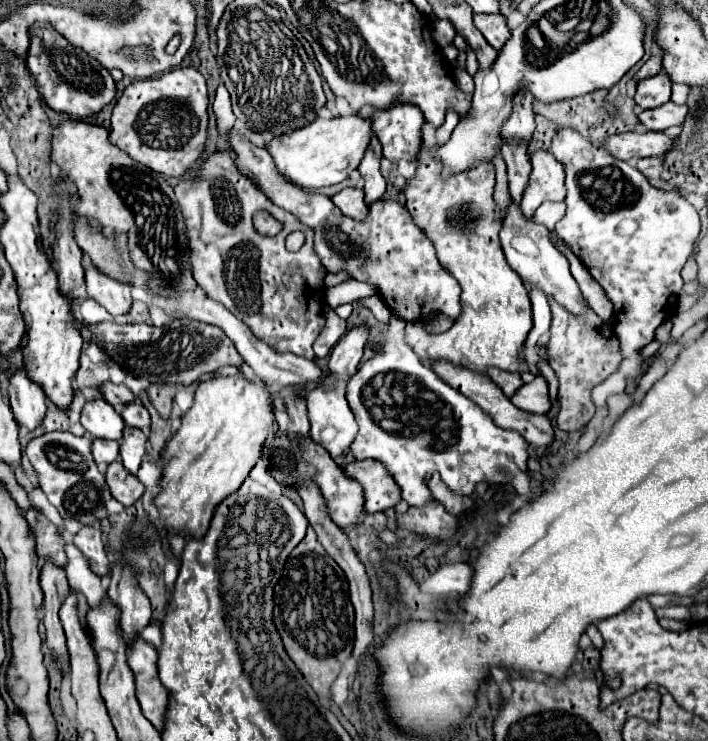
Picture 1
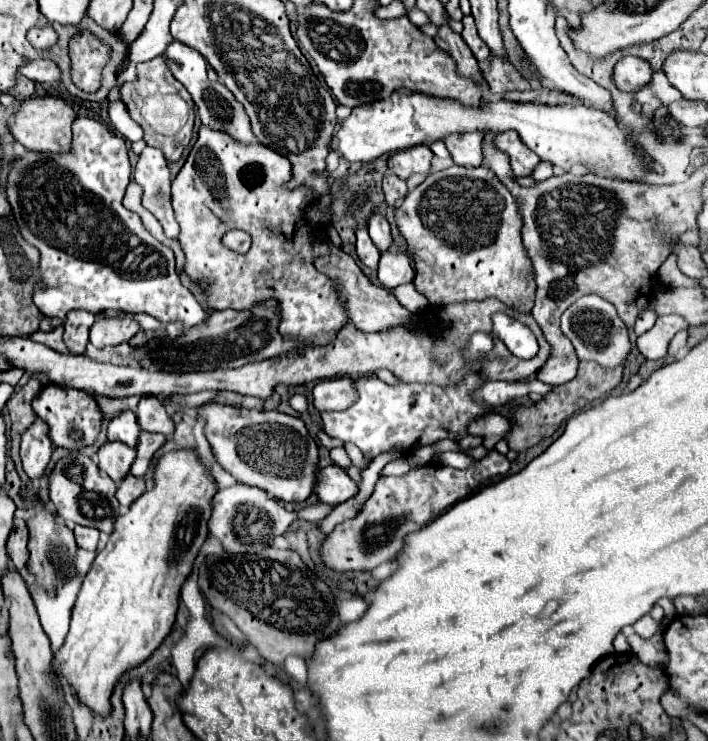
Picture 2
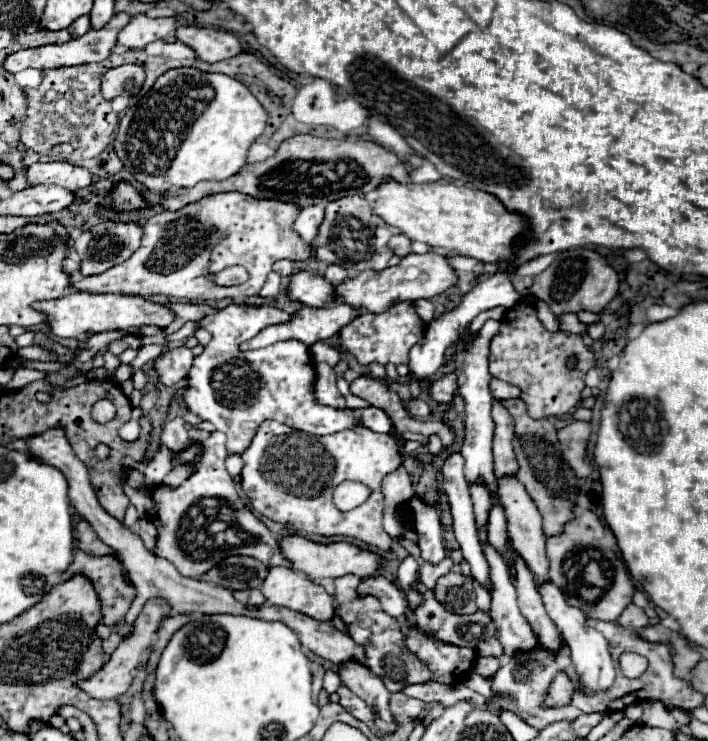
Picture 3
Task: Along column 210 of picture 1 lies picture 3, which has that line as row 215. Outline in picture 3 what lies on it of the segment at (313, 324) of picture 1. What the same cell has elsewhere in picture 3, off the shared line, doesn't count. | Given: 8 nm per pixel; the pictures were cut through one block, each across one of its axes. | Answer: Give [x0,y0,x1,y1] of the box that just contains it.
[72,192,310,302]

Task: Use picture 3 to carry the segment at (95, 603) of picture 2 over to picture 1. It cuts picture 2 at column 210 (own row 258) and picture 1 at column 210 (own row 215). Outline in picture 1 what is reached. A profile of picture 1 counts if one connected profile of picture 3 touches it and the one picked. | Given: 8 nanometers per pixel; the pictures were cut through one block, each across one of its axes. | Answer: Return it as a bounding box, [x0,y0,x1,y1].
[156,372,276,538]

